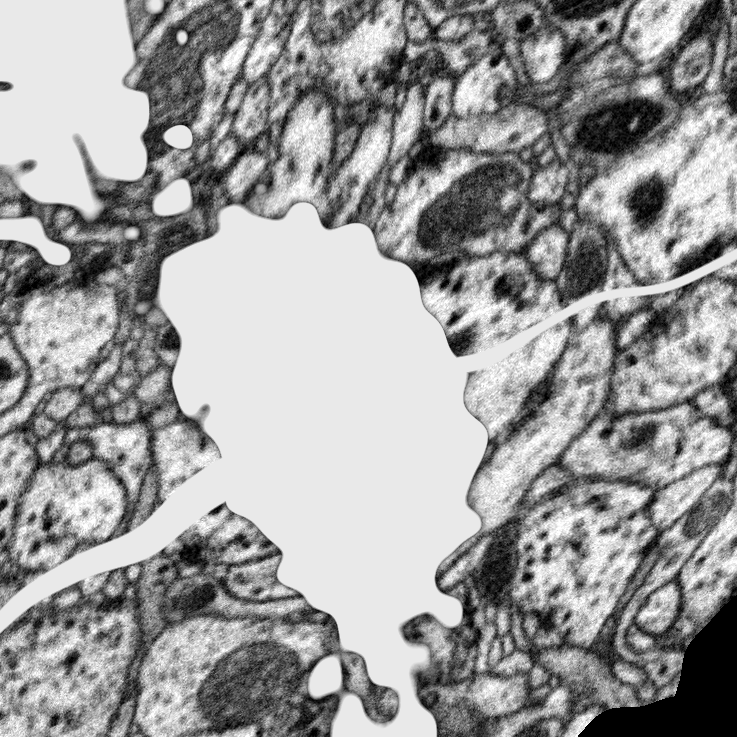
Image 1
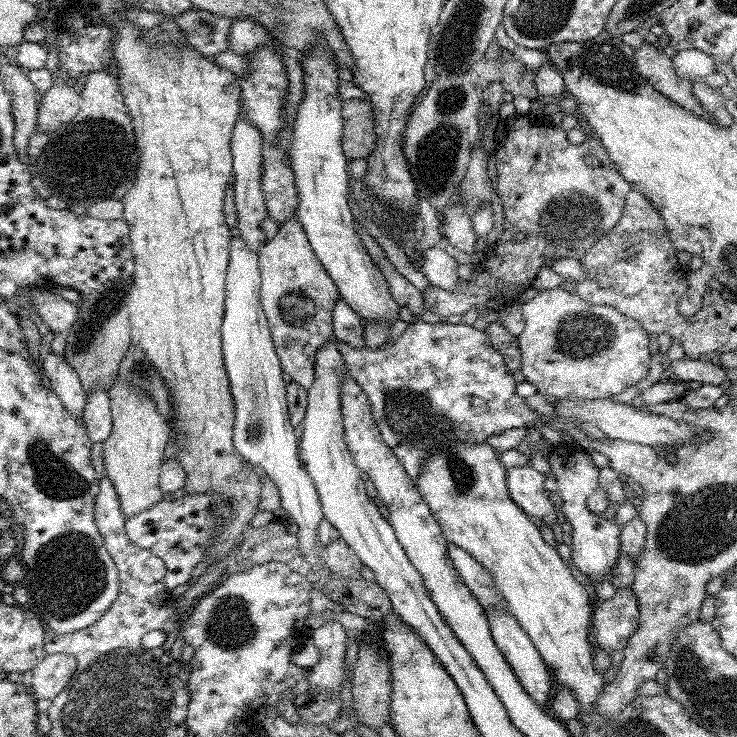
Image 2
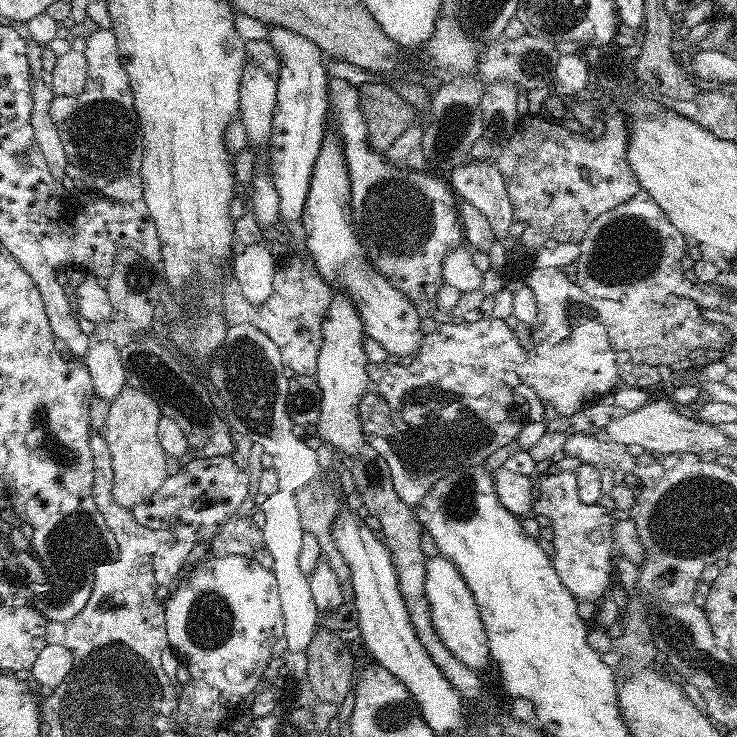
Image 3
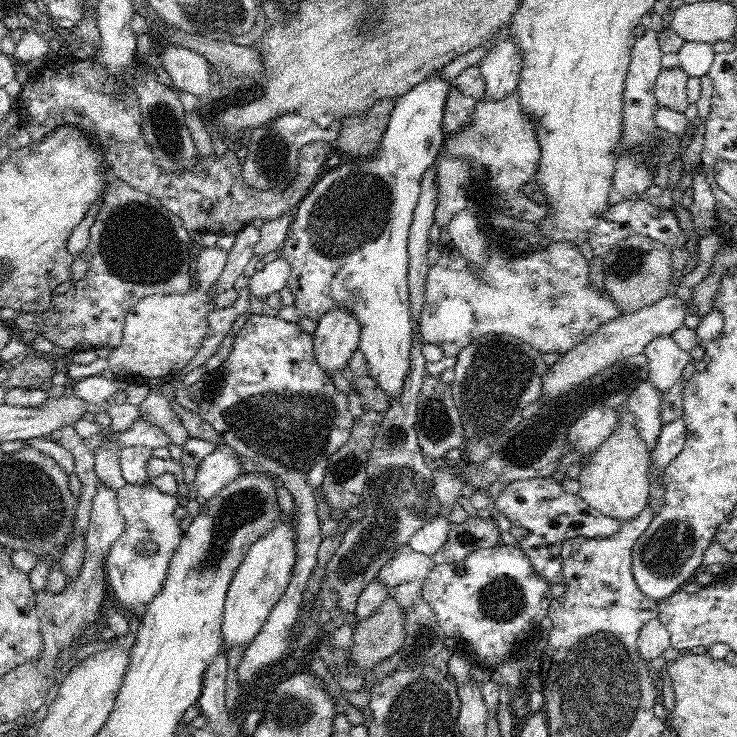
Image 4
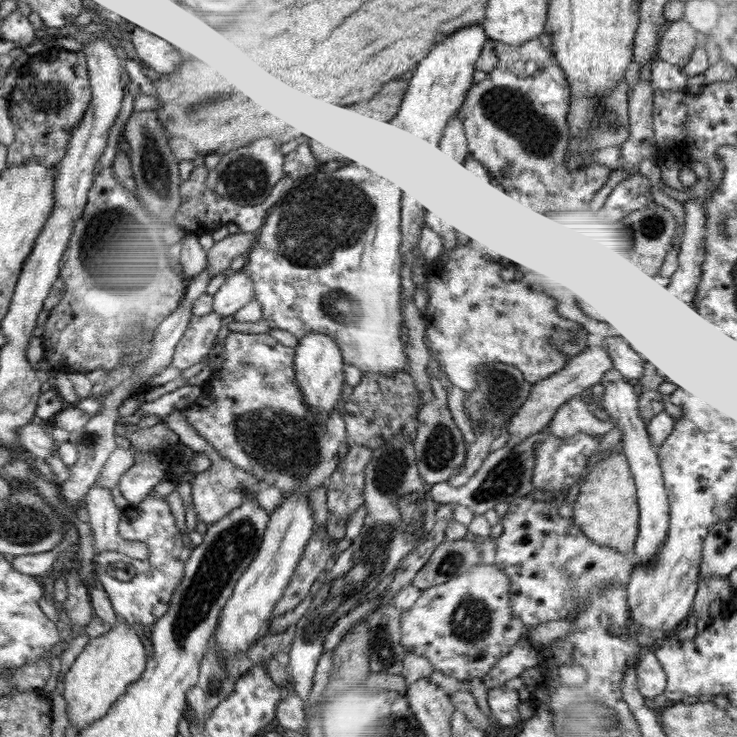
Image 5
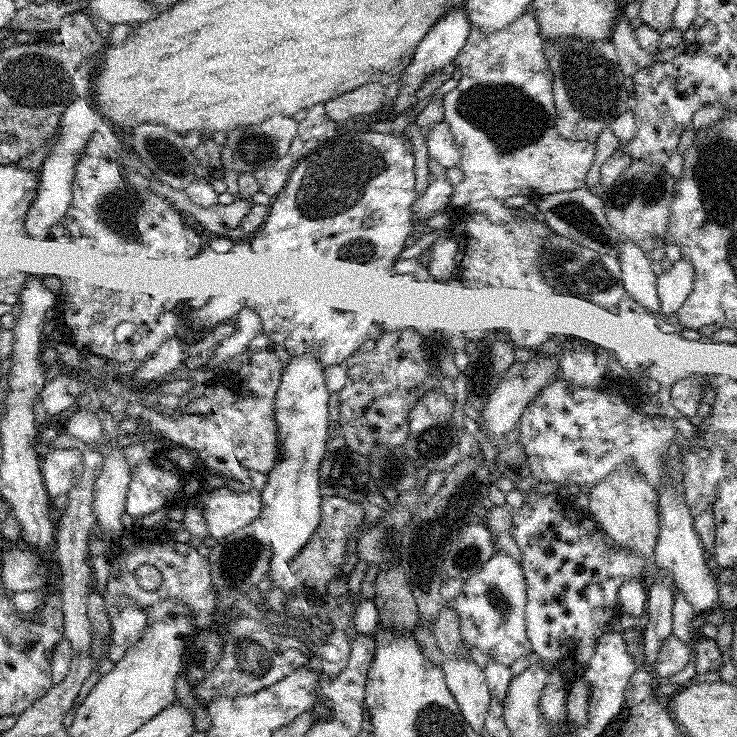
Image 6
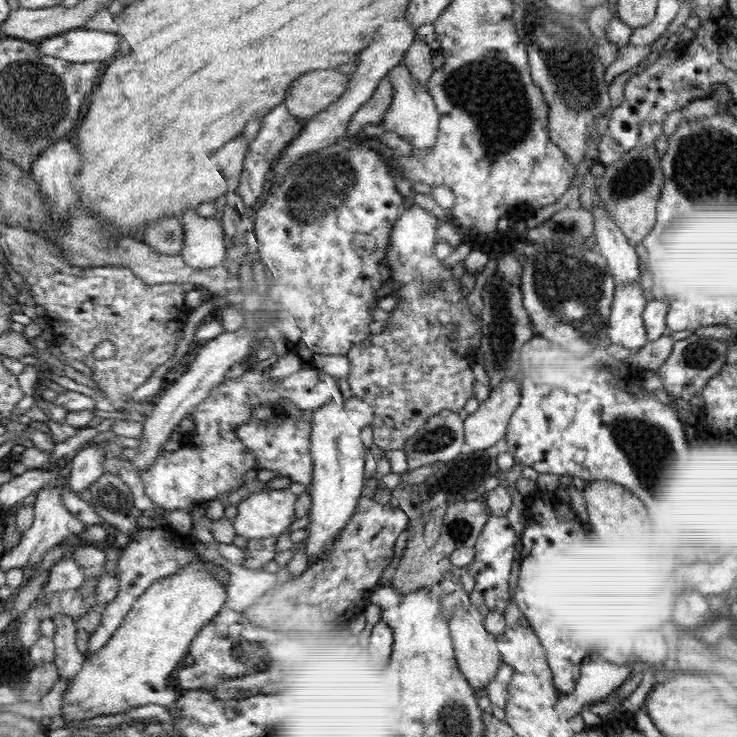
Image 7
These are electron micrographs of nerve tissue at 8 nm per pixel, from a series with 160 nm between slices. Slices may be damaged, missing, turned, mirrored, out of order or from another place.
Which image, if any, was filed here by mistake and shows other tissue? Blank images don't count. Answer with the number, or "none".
1

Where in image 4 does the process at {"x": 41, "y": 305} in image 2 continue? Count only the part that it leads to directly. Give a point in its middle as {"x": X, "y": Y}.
{"x": 625, "y": 337}

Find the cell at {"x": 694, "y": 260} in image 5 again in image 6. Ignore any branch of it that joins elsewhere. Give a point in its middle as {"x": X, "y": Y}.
{"x": 674, "y": 286}

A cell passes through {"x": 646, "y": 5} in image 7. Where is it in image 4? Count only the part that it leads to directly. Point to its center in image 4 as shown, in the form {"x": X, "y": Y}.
{"x": 670, "y": 89}

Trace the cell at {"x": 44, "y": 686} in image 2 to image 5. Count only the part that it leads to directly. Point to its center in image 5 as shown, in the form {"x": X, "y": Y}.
{"x": 651, "y": 680}

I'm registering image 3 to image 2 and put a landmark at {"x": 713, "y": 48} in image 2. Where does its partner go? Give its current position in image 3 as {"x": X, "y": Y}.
{"x": 725, "y": 62}

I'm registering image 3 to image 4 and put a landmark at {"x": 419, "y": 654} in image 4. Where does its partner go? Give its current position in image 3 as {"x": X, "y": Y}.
{"x": 291, "y": 674}

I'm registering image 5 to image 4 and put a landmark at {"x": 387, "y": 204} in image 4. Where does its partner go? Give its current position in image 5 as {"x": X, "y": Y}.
{"x": 369, "y": 216}

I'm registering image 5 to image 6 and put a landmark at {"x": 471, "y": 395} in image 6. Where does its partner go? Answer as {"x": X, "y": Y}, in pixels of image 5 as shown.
{"x": 471, "y": 433}

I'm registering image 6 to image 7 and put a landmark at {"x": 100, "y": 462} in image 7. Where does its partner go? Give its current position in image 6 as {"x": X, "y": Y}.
{"x": 76, "y": 479}

